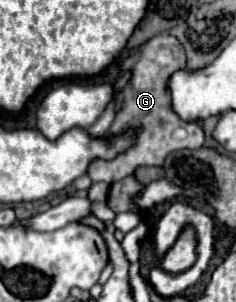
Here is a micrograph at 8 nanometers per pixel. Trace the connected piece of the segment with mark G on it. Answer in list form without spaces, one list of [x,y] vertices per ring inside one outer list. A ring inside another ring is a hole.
[[[163,33],[153,39],[149,39],[139,59],[133,65],[131,79],[127,81],[123,89],[123,107],[117,111],[117,117],[111,125],[111,133],[121,133],[127,127],[141,127],[137,133],[137,141],[131,149],[117,155],[113,161],[93,161],[89,167],[89,175],[93,181],[105,181],[115,183],[121,181],[127,175],[133,175],[137,167],[141,165],[163,165],[163,159],[177,149],[199,149],[203,145],[203,129],[199,123],[183,123],[173,111],[171,111],[171,97],[167,89],[167,79],[173,71],[185,67],[185,51],[181,43]]]

